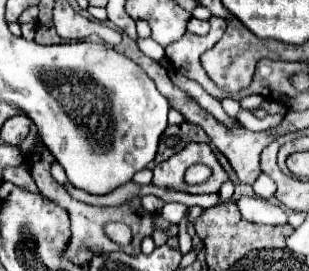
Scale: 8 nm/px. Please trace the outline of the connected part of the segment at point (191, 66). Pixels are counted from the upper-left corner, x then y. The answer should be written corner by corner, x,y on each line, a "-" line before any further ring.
212,16
210,20
210,32
206,36
196,36
186,32
182,40
166,46
166,58
170,60
172,68
180,74
184,74
190,80
196,80
208,94
212,94
214,98
222,100
222,98
230,96
228,92
222,92
206,74
204,68
200,66
200,56
210,50
224,34
226,30
226,22
222,18

